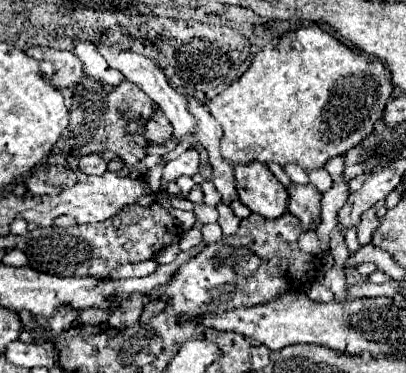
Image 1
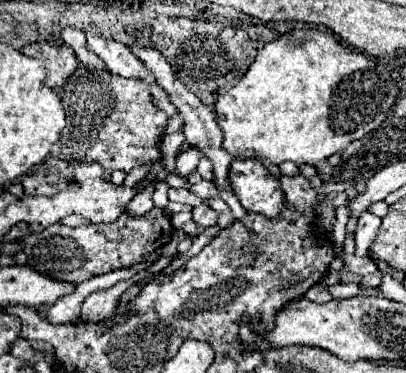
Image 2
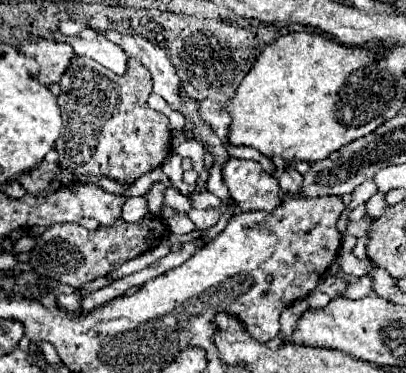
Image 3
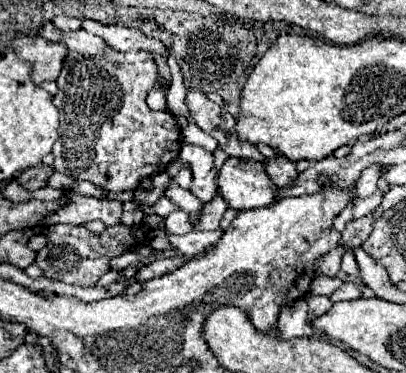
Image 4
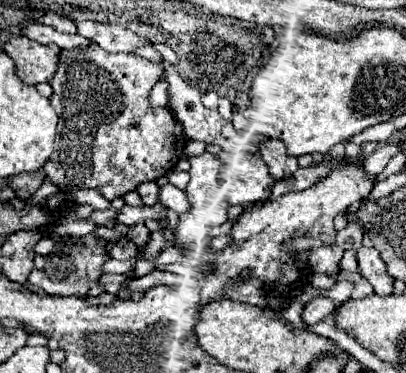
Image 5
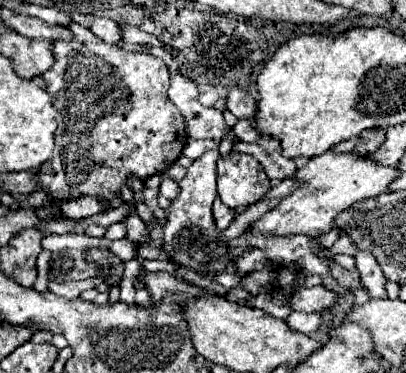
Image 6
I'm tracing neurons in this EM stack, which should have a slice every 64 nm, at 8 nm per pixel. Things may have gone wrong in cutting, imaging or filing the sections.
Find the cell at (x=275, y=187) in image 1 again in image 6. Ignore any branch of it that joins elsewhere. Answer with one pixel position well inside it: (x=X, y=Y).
(x=242, y=182)

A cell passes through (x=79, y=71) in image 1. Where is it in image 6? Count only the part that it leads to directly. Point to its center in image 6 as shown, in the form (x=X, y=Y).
(x=31, y=58)

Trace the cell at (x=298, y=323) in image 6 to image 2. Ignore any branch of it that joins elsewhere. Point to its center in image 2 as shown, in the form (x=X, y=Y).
(x=319, y=295)

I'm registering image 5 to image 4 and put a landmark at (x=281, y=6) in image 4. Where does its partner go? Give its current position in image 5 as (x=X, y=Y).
(x=281, y=10)

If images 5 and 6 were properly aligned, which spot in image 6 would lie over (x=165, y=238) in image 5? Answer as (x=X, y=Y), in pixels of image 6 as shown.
(x=166, y=234)

